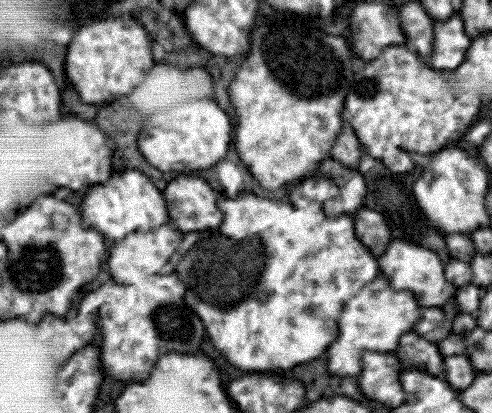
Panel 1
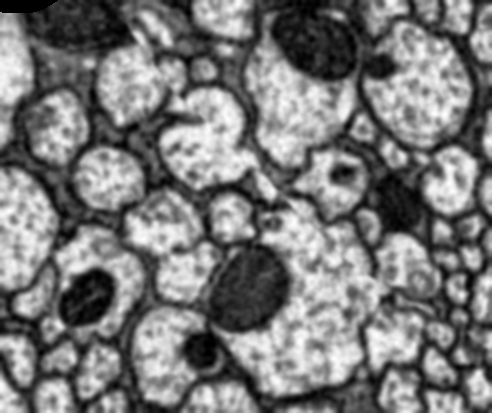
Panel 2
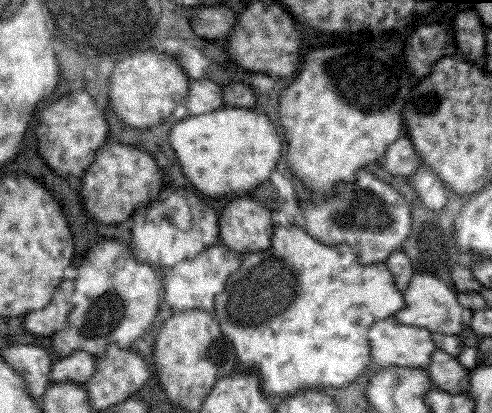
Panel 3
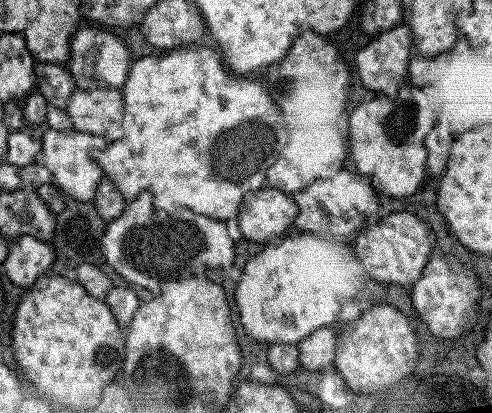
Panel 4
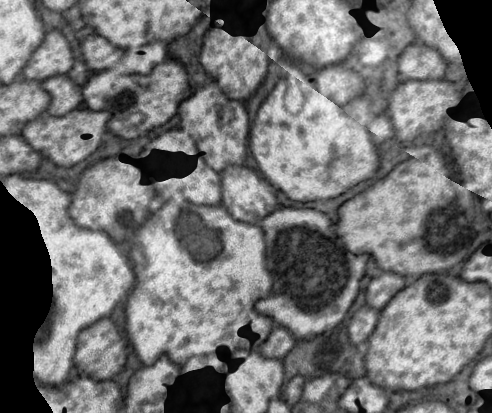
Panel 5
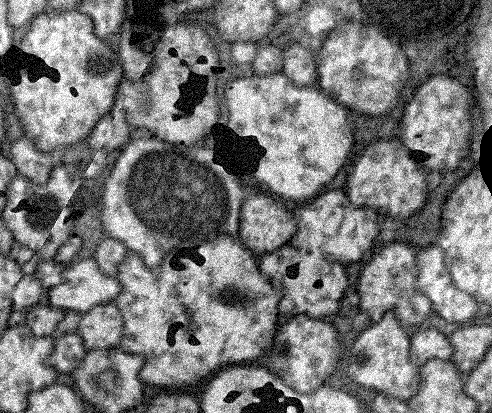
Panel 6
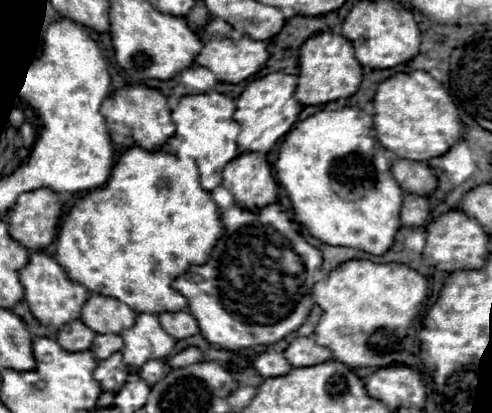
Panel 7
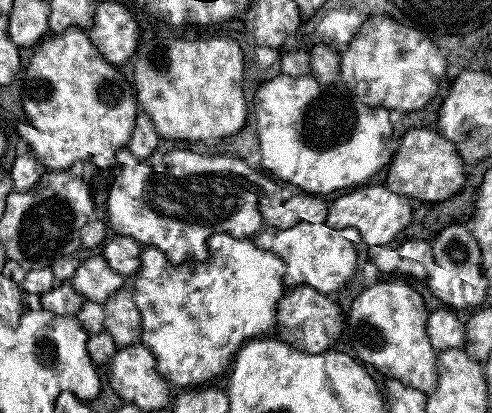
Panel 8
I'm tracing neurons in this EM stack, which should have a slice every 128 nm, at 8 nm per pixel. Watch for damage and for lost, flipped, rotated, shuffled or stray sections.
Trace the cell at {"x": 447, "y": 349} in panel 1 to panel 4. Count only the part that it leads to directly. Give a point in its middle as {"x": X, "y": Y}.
{"x": 33, "y": 112}

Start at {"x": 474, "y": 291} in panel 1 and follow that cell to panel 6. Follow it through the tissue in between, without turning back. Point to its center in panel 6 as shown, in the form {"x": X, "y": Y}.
{"x": 25, "y": 293}

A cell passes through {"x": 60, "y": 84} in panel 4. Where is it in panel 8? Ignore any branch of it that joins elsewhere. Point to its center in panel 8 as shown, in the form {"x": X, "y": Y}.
{"x": 100, "y": 349}

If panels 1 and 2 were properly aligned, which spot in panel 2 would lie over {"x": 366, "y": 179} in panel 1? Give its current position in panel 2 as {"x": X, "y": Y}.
{"x": 362, "y": 180}

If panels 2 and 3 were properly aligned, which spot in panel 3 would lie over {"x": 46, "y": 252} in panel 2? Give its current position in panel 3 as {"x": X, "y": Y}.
{"x": 59, "y": 275}

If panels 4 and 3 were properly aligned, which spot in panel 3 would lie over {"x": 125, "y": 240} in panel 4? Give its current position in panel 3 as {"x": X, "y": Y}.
{"x": 390, "y": 227}

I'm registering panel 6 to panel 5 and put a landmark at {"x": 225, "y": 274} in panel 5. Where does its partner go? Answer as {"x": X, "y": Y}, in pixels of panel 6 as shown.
{"x": 196, "y": 284}

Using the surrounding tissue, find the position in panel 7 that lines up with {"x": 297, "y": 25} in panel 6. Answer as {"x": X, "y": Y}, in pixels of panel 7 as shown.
{"x": 448, "y": 183}

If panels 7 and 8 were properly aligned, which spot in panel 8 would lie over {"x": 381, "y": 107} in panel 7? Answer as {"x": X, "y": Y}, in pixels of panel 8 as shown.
{"x": 396, "y": 105}

